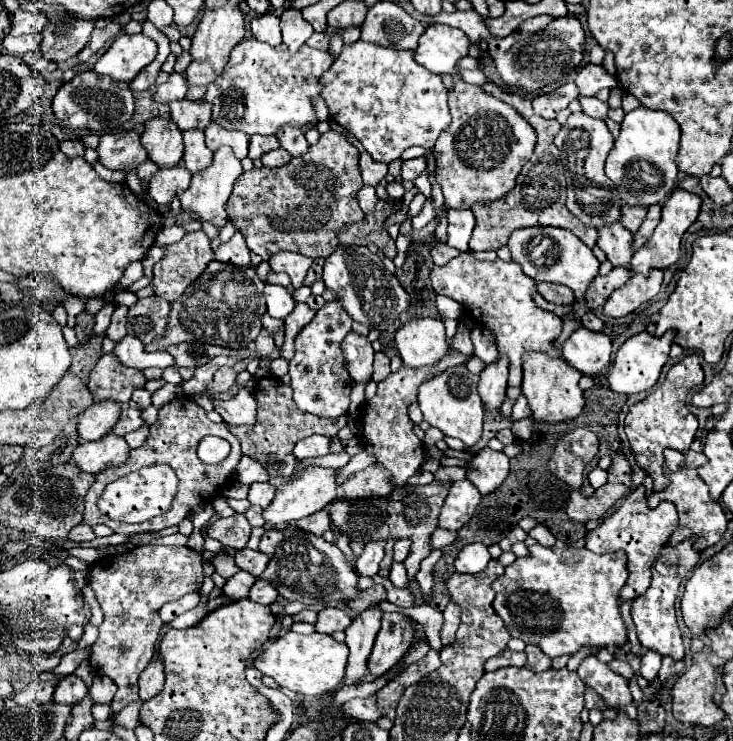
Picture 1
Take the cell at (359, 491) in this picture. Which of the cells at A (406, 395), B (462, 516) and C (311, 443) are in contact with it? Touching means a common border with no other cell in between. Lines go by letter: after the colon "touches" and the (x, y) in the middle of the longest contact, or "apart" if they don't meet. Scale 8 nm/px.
A: touches (388, 471)
B: apart
C: apart

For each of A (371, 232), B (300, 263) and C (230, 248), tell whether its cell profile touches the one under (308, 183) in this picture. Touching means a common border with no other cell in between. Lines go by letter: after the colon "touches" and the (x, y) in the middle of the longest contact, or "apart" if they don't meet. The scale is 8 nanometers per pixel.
A: touches (344, 226)
B: touches (292, 251)
C: touches (245, 240)

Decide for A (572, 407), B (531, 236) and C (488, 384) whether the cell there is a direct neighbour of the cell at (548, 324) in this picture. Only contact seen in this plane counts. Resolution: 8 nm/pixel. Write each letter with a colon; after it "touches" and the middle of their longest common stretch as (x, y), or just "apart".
A: touches (534, 352)
B: touches (523, 271)
C: touches (508, 367)

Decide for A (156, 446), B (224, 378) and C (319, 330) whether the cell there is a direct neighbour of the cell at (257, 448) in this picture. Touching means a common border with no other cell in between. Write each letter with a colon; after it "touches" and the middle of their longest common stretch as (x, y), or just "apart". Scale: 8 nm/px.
A: touches (237, 439)
B: apart
C: touches (310, 412)

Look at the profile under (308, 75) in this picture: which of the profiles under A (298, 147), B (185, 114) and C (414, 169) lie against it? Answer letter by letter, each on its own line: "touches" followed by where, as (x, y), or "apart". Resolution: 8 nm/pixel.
A: touches (286, 126)
B: touches (211, 108)
C: apart

